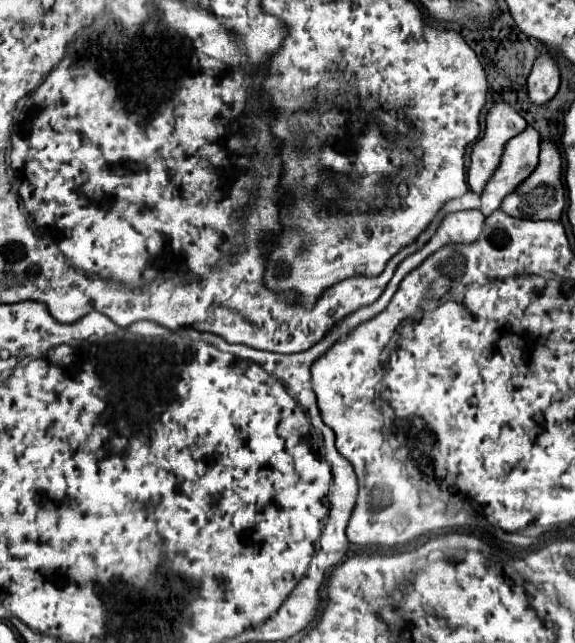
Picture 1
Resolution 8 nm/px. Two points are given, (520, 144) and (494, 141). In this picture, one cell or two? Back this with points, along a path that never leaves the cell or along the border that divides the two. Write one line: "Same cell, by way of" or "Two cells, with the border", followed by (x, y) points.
Two cells, with the border (480, 194), (483, 192), (487, 181), (490, 181), (495, 169), (498, 169), (503, 151), (506, 149), (506, 144), (515, 135), (522, 133), (528, 125)

